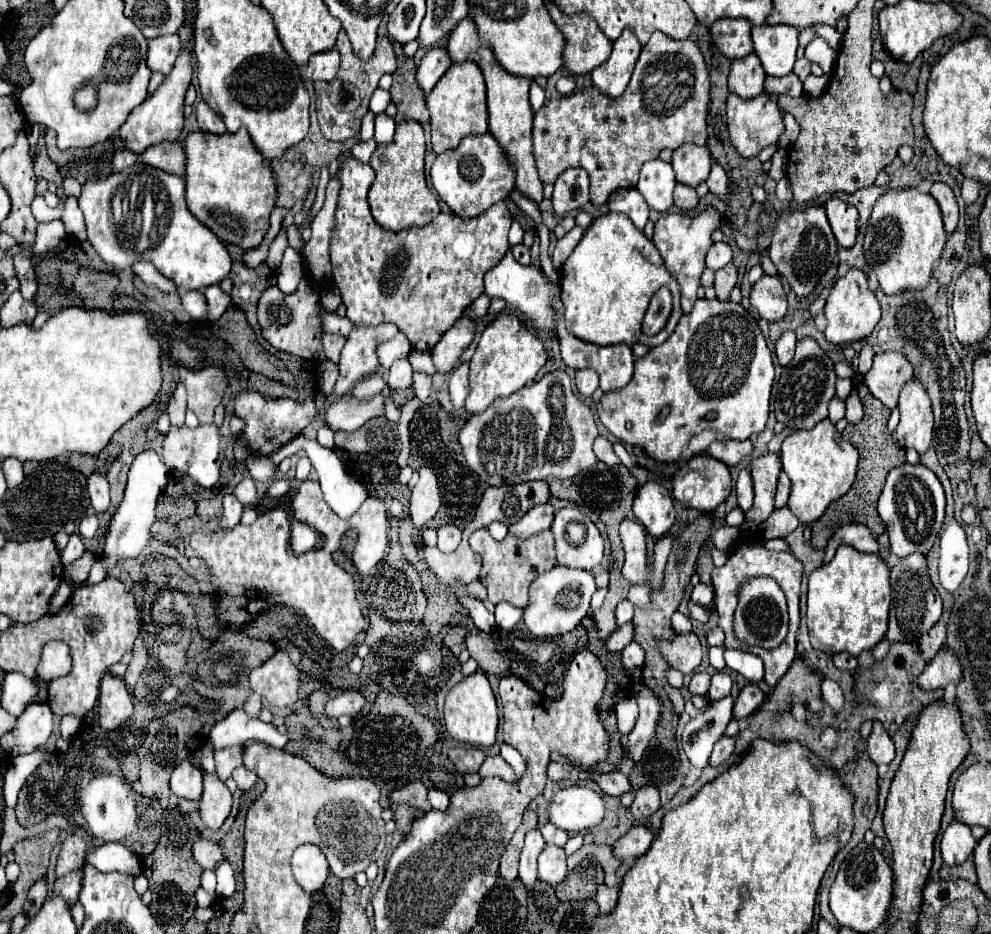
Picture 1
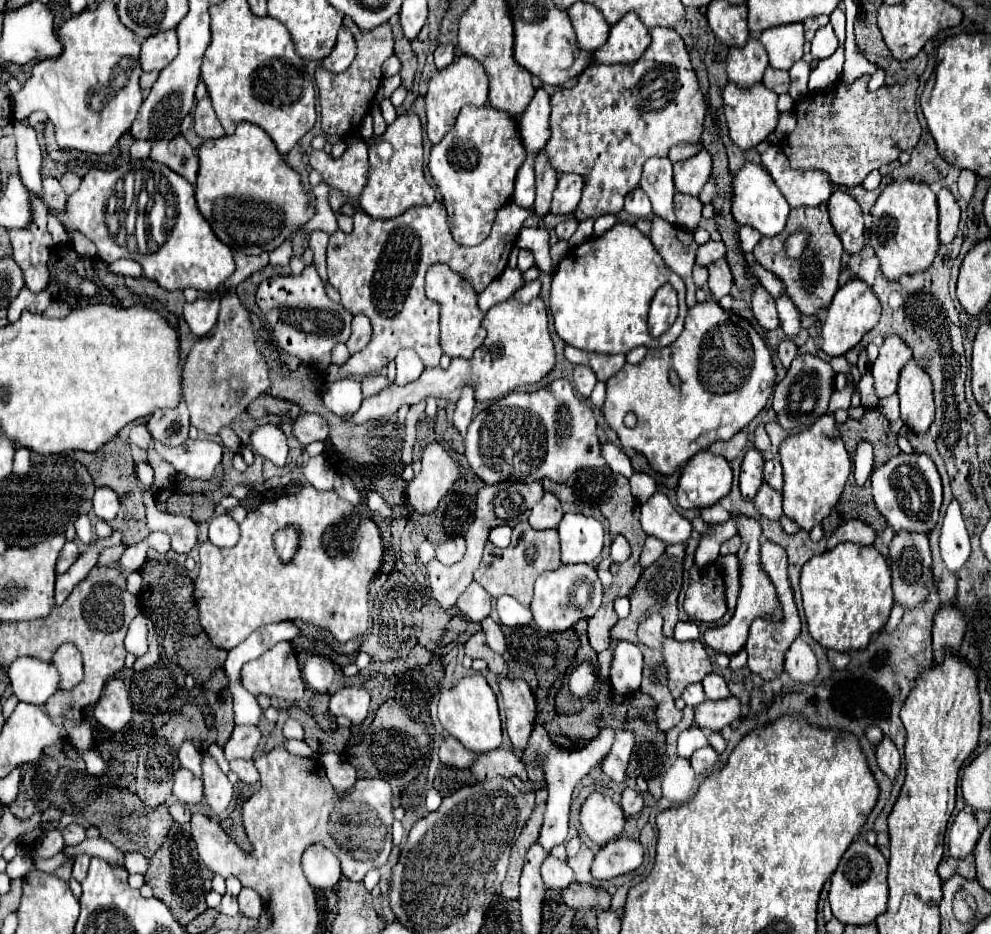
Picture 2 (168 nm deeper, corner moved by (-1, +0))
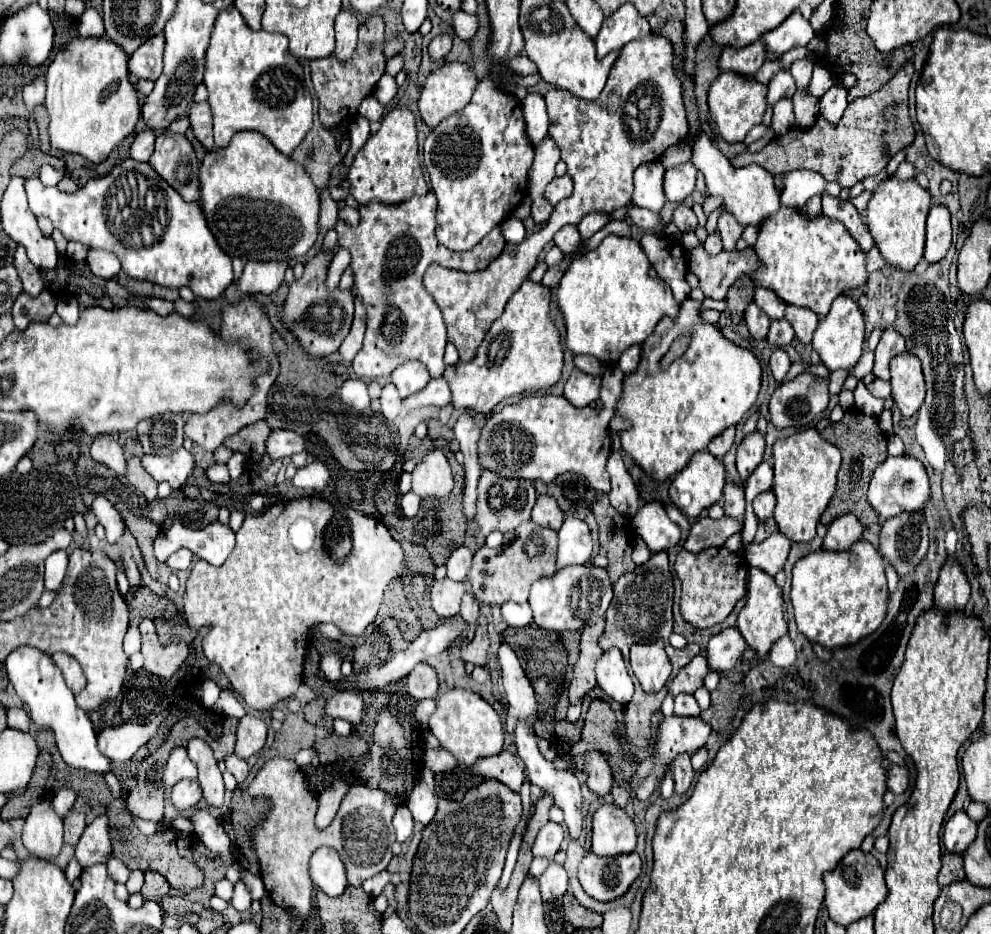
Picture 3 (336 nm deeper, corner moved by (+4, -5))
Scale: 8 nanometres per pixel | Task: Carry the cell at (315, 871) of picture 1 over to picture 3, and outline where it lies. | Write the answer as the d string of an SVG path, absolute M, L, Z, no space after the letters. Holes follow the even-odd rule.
M317 848L309 860L311 882L327 896L339 896L347 888L343 862L333 848Z

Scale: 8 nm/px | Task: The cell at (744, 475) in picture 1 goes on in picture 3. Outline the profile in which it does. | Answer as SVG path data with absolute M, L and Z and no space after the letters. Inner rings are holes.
M753 432L747 436L739 448L737 448L737 472L741 476L741 484L755 472L755 468L763 460L763 450L765 450L765 438L759 432Z

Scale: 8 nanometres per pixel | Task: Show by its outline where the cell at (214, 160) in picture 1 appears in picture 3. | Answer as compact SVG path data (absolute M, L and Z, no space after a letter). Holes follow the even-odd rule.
M237 132L227 148L217 148L205 154L199 168L199 206L205 214L207 226L213 232L217 244L229 254L241 260L283 260L301 258L317 240L319 230L319 192L311 184L307 170L283 156L275 146L259 132Z

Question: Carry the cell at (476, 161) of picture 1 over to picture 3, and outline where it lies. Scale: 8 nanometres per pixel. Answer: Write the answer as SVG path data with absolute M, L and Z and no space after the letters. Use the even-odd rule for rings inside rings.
M483 78L471 102L455 116L443 120L425 140L425 168L437 196L437 238L453 252L471 250L497 224L501 224L517 204L527 196L527 172L533 162L533 148L525 136L521 116L521 100L509 92L491 88L491 80Z

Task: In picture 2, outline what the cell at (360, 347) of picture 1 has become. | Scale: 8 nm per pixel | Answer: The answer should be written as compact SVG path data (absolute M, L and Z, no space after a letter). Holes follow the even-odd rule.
M354 315L352 335L350 335L348 343L346 343L350 353L356 353L356 351L364 349L370 343L370 337L372 337L372 325L370 325L368 317L366 315Z

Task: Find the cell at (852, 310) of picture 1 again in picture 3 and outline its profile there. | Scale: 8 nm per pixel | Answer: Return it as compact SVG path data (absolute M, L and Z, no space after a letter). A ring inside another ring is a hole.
M843 294L833 300L829 314L825 318L821 318L811 344L817 350L817 354L821 356L821 362L829 370L851 370L863 354L863 336L865 336L865 316L863 316L857 300Z

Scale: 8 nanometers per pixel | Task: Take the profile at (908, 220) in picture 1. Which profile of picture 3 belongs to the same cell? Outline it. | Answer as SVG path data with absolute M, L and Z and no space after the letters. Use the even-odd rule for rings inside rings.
M887 178L875 188L867 204L867 226L887 266L899 268L903 272L911 272L923 260L925 220L929 208L931 208L929 192L921 188L915 180Z

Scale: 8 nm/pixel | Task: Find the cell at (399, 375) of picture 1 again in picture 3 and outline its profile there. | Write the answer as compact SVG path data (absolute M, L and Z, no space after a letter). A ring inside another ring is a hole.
M407 360L401 366L397 366L391 374L391 382L399 390L401 398L405 398L413 392L419 392L429 380L431 380L431 376L429 376L427 368L423 368L423 364L419 364L419 360Z

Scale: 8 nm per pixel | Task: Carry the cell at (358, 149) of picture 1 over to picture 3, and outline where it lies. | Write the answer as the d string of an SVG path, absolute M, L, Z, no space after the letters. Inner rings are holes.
M367 96L367 100L363 100L363 104L359 106L359 116L367 118L369 122L379 122L385 114L385 108L375 100L375 96Z

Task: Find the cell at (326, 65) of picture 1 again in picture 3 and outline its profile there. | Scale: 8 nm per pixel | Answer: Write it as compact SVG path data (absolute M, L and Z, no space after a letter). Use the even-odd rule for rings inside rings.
M341 10L337 20L335 20L335 38L337 38L337 48L335 48L335 58L345 64L351 60L355 48L357 48L357 28L359 28L359 18L355 12Z

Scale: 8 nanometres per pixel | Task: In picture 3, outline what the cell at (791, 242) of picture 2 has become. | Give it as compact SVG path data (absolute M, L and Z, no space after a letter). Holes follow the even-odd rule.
M781 206L779 212L759 226L759 238L753 248L763 262L763 270L751 274L753 282L775 290L787 304L815 310L821 318L829 312L831 302L839 294L867 282L865 254L855 246L855 240L843 224L831 222L825 216L807 218L801 212L791 212Z

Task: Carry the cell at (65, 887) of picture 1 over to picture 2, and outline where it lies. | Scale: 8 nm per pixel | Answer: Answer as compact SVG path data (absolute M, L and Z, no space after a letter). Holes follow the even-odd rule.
M86 853L78 855L78 857L74 859L74 871L72 871L72 877L78 879L78 881L82 881L82 879L86 877L86 873L88 873L88 863L90 863L90 855L86 855Z

